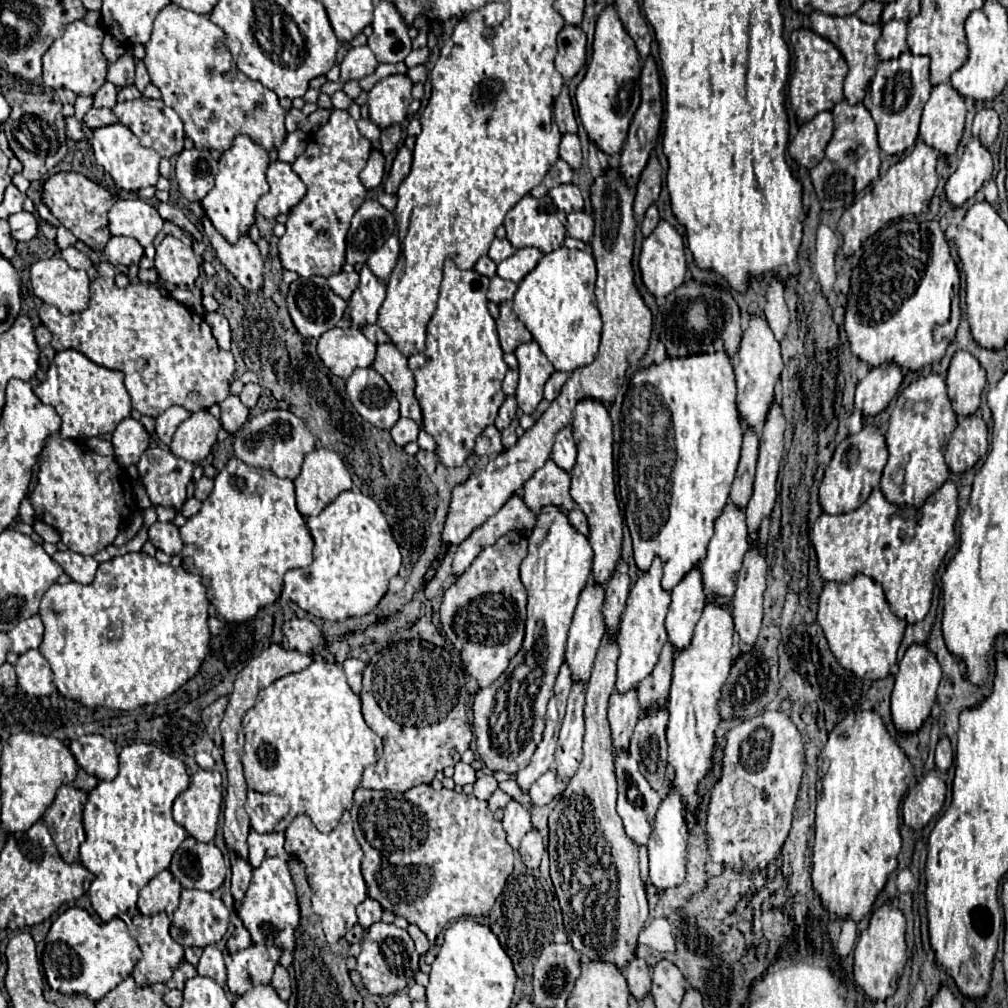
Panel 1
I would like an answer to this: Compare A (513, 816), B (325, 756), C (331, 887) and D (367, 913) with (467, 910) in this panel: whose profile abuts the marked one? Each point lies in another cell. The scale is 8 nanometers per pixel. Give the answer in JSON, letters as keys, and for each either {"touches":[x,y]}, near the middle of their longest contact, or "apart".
{"A":{"touches":[506,837]},"B":{"touches":[352,797]},"C":{"touches":[362,852]},"D":{"touches":[376,901]}}

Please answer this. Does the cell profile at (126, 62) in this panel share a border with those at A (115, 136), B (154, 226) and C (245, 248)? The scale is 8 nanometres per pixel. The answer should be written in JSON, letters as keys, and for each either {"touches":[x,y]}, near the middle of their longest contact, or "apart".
{"A":"apart","B":"apart","C":"apart"}

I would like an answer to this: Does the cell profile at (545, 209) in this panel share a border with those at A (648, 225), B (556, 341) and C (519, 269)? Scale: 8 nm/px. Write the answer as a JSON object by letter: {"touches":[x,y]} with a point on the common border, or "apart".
{"A":"apart","B":{"touches":[553,250]},"C":{"touches":[530,247]}}

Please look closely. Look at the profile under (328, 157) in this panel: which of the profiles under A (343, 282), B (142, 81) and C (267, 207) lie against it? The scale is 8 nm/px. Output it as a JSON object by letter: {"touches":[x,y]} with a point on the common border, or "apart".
{"A":{"touches":[334,273]},"B":"apart","C":{"touches":[303,183]}}

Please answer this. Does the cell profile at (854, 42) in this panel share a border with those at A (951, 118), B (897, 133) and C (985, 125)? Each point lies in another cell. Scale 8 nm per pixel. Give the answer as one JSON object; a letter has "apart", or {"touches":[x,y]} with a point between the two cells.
{"A":"apart","B":{"touches":[870,81]},"C":"apart"}

